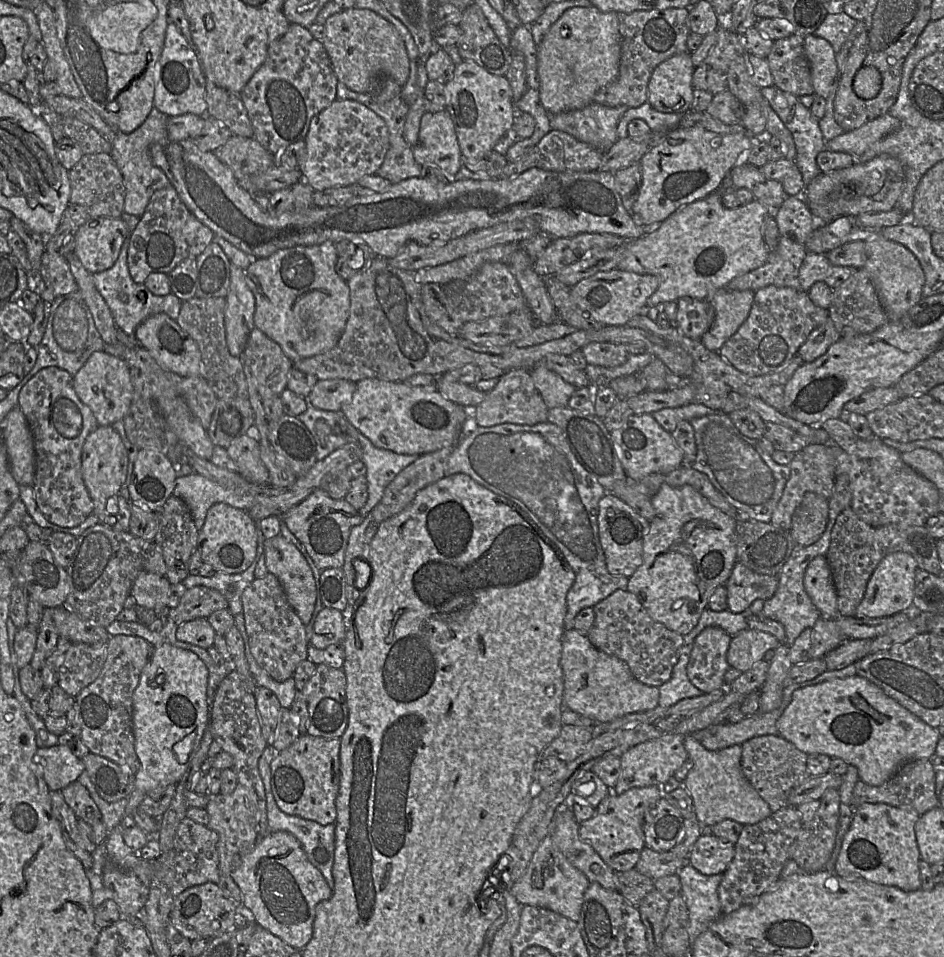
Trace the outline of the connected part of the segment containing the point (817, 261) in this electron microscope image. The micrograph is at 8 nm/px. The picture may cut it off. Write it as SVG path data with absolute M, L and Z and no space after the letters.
M807 253L799 269L799 283L805 292L818 282L825 282L834 289L847 280L857 269L850 266L835 266L826 254Z

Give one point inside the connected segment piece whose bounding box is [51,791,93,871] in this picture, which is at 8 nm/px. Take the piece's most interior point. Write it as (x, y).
(67, 819)

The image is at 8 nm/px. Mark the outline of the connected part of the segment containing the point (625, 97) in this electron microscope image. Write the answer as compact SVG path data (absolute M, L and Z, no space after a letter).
M689 8L637 10L631 13L618 12L617 15L621 35L619 74L611 84L603 87L595 95L593 103L608 107L636 108L648 100L648 83L654 69L671 56L688 51L687 38L691 32L688 20Z

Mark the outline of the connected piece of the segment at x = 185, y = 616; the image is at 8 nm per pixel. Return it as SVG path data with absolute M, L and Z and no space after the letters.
M194 586L186 589L174 608L165 612L165 617L177 626L197 619L207 619L213 612L228 608L227 599L217 590L206 586Z

